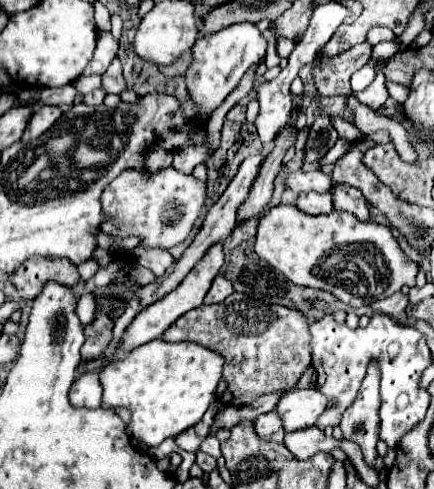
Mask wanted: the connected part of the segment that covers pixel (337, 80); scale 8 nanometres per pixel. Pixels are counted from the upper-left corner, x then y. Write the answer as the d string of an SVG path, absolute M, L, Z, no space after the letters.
M362 43L332 59L318 57L320 67L314 71L318 93L324 97L350 93L350 77L356 69L360 69L362 65L368 63L370 51L372 51L372 45Z

